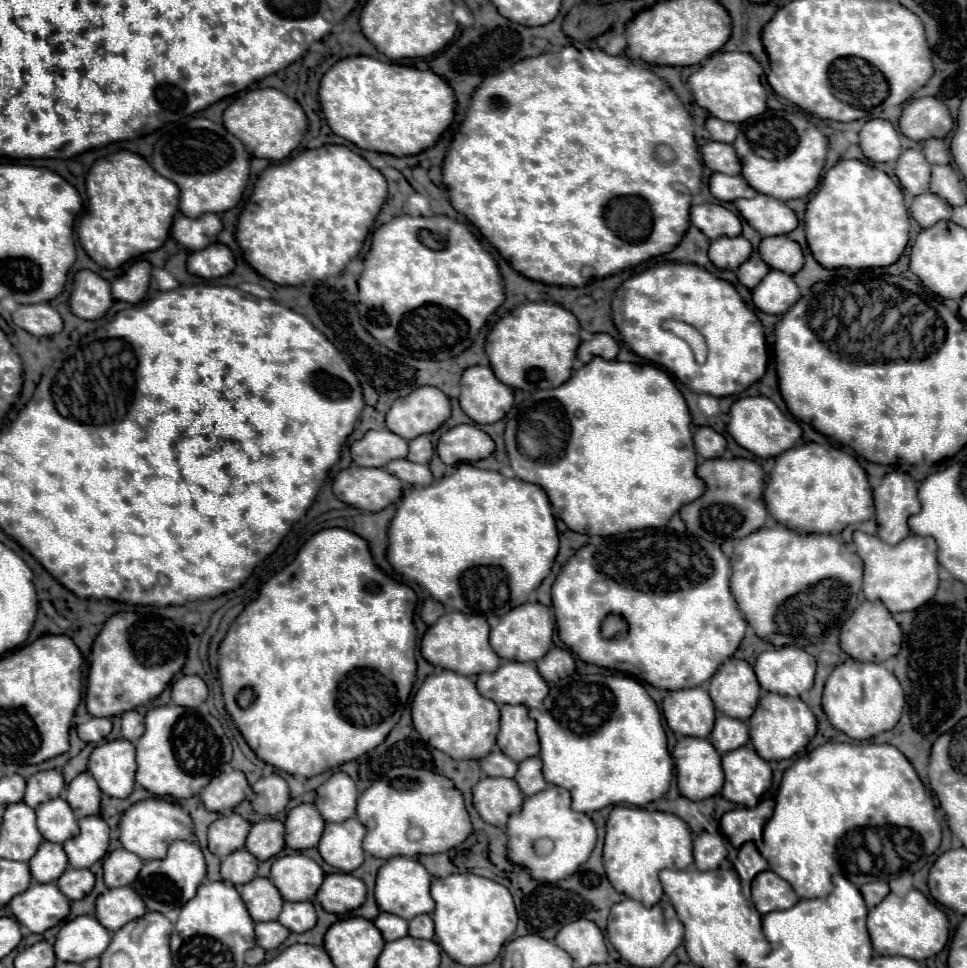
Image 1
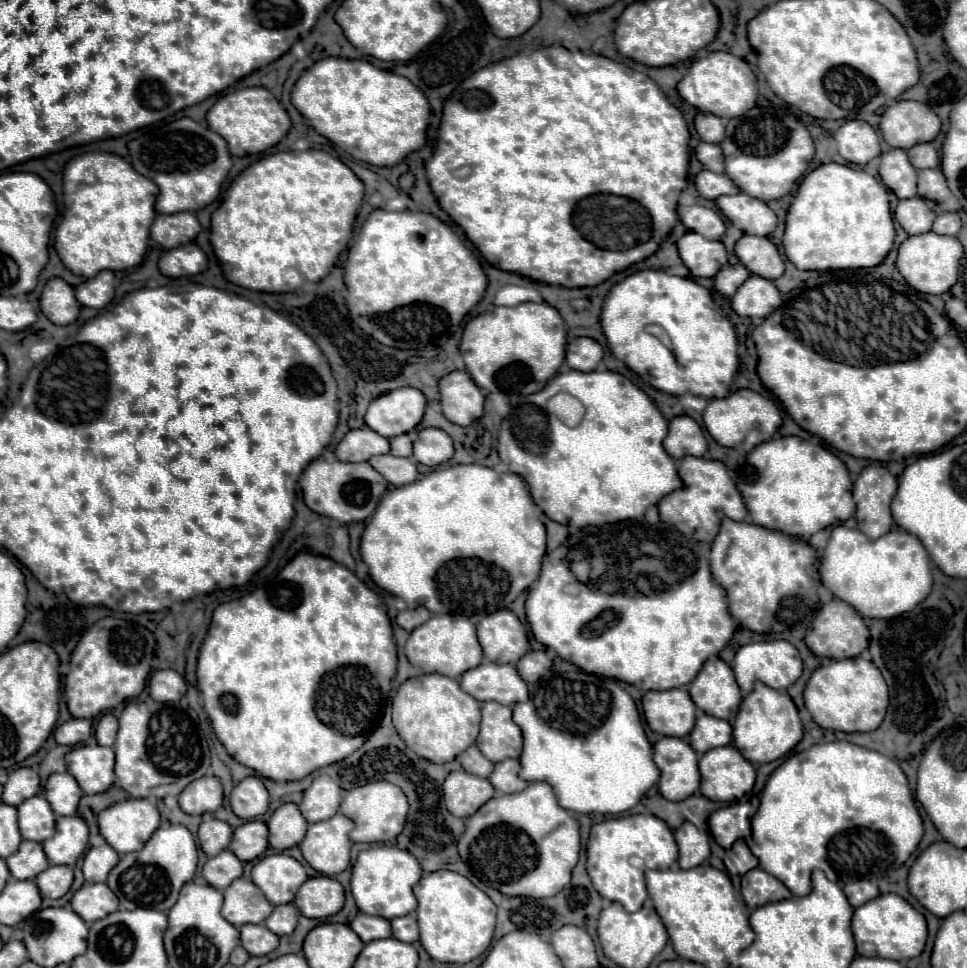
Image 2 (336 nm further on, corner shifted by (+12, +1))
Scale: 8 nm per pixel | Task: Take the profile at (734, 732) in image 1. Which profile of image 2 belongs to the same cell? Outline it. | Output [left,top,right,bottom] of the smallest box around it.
[688,714,732,754]

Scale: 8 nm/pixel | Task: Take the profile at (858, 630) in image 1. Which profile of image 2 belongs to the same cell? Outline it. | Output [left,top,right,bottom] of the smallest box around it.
[804,598,870,660]

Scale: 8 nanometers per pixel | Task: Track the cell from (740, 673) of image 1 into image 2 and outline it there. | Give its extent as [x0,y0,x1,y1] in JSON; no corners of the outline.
[690,656,742,720]

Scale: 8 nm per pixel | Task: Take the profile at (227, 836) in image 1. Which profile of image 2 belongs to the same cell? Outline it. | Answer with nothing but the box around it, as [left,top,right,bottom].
[198,820,232,856]

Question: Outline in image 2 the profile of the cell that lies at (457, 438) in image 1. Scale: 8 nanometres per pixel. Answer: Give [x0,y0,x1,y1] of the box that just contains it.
[414,428,454,466]

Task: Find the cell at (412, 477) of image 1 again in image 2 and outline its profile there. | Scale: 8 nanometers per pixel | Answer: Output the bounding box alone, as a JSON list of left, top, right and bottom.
[368,454,418,486]

